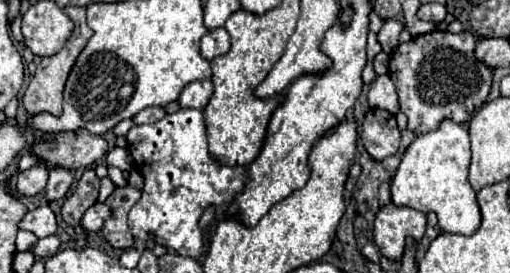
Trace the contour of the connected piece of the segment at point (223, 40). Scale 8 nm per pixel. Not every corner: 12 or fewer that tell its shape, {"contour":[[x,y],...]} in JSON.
{"contour":[[225,28],[209,30],[201,38],[201,56],[213,60],[231,48]]}

